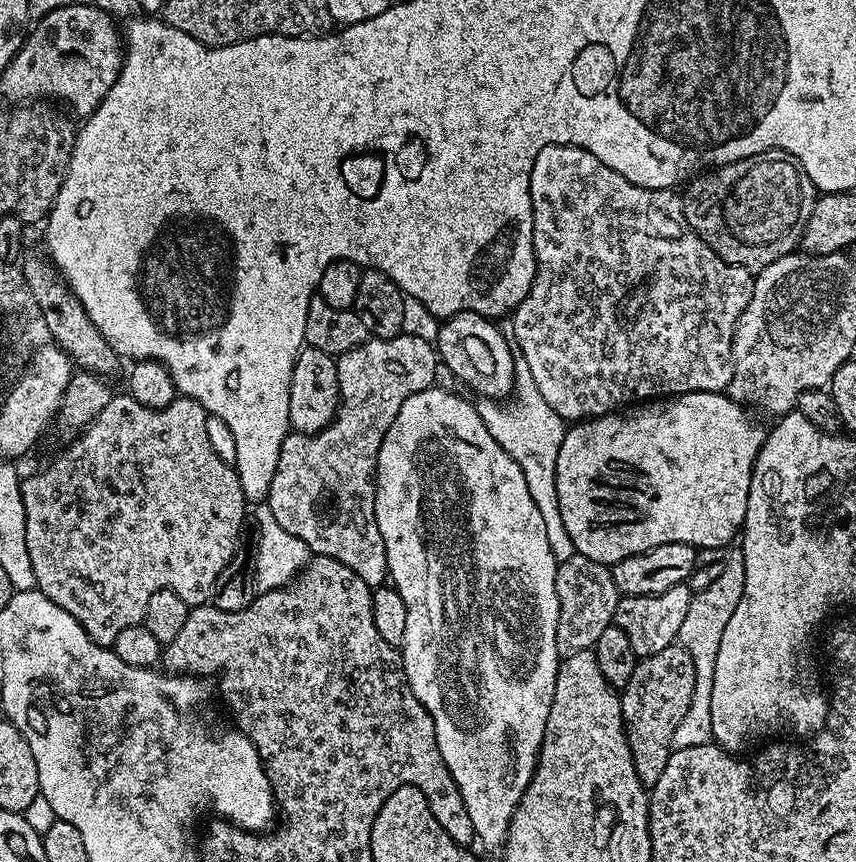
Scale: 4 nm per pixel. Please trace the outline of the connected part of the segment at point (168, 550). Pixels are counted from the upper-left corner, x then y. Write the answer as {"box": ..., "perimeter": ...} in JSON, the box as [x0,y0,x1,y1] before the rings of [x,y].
{"box":[20,394,246,646],"perimeter":[[[116,394],[106,410],[102,410],[98,418],[94,418],[94,422],[73,439],[76,440],[73,444],[66,445],[41,472],[36,472],[33,476],[25,475],[21,479],[20,493],[26,510],[26,551],[30,553],[30,566],[34,566],[36,588],[46,594],[50,602],[62,606],[66,614],[73,616],[95,644],[111,646],[114,638],[118,638],[118,634],[122,634],[126,626],[144,623],[146,602],[150,602],[150,594],[154,594],[154,590],[175,588],[179,591],[182,602],[189,606],[209,603],[214,582],[218,582],[218,574],[226,570],[230,558],[236,553],[240,529],[246,524],[244,491],[235,467],[222,462],[222,458],[214,454],[214,446],[210,446],[210,438],[206,435],[208,418],[204,407],[188,396],[180,396],[164,409],[148,409],[133,396]]]}

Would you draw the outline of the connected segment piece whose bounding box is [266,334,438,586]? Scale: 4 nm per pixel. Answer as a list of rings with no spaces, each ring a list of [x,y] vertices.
[[[401,334],[385,340],[369,338],[365,344],[354,346],[340,356],[335,357],[336,369],[338,370],[338,386],[340,387],[340,405],[336,411],[336,417],[321,432],[315,432],[313,436],[307,436],[301,432],[292,432],[284,439],[282,450],[278,454],[278,466],[274,470],[274,478],[268,487],[266,506],[274,514],[274,518],[278,518],[278,526],[282,526],[282,530],[290,530],[290,534],[294,534],[294,538],[302,538],[302,542],[306,542],[309,553],[334,558],[338,562],[342,562],[342,566],[350,566],[350,570],[354,570],[354,574],[358,574],[358,578],[362,578],[369,586],[383,585],[389,579],[386,546],[382,542],[382,533],[378,530],[378,518],[374,510],[374,502],[376,501],[376,459],[378,458],[378,450],[382,450],[382,438],[386,438],[386,430],[390,430],[394,418],[398,418],[398,410],[402,410],[402,402],[406,402],[406,398],[410,398],[410,394],[418,394],[437,383],[438,353],[433,341],[431,339],[423,340],[420,336],[408,335]]]

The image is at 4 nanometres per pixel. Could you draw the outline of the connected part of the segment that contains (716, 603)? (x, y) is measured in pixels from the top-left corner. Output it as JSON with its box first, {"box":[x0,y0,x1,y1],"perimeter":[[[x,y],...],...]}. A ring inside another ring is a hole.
{"box":[673,550,744,749],"perimeter":[[[736,550],[723,561],[724,569],[710,586],[697,591],[690,602],[690,610],[686,610],[686,618],[682,622],[682,630],[678,643],[687,650],[690,658],[694,658],[696,667],[696,689],[690,702],[690,710],[686,710],[686,718],[682,718],[678,730],[674,730],[673,749],[686,746],[698,746],[712,740],[712,723],[710,722],[710,690],[714,686],[714,666],[718,662],[718,646],[722,646],[722,630],[726,630],[726,622],[734,614],[738,602],[742,602],[744,593],[744,554]]]}

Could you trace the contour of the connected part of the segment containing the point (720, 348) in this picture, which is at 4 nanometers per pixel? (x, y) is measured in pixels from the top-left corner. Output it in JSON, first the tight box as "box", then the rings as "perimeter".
{"box":[510,144,754,422],"perimeter":[[[551,144],[540,151],[538,158],[534,158],[534,170],[530,178],[530,198],[532,199],[532,221],[534,222],[532,241],[534,242],[534,254],[536,255],[536,273],[532,283],[532,292],[526,294],[526,298],[522,298],[520,305],[511,313],[512,332],[510,331],[510,336],[518,349],[518,356],[525,359],[527,365],[530,366],[530,371],[534,376],[534,383],[538,386],[542,398],[550,406],[550,410],[554,410],[566,422],[579,422],[593,416],[604,416],[607,412],[615,412],[623,409],[625,406],[632,406],[637,402],[647,402],[653,398],[667,398],[681,392],[724,392],[727,389],[728,384],[732,380],[732,339],[736,333],[736,324],[740,320],[742,310],[746,310],[746,306],[750,302],[754,276],[747,268],[727,264],[721,256],[714,254],[714,250],[710,250],[710,246],[706,246],[706,242],[702,242],[702,238],[698,238],[698,234],[692,229],[690,222],[686,222],[683,199],[673,189],[643,188],[626,178],[622,178],[622,174],[610,170],[610,166],[603,164],[594,154],[587,152],[583,146]]]}

